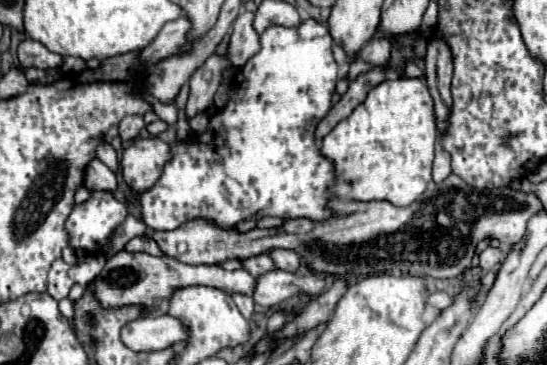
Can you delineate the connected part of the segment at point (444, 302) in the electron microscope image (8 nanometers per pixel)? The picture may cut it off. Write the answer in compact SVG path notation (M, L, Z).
M434 291L430 293L428 302L438 309L445 309L452 304L453 299L445 291Z

